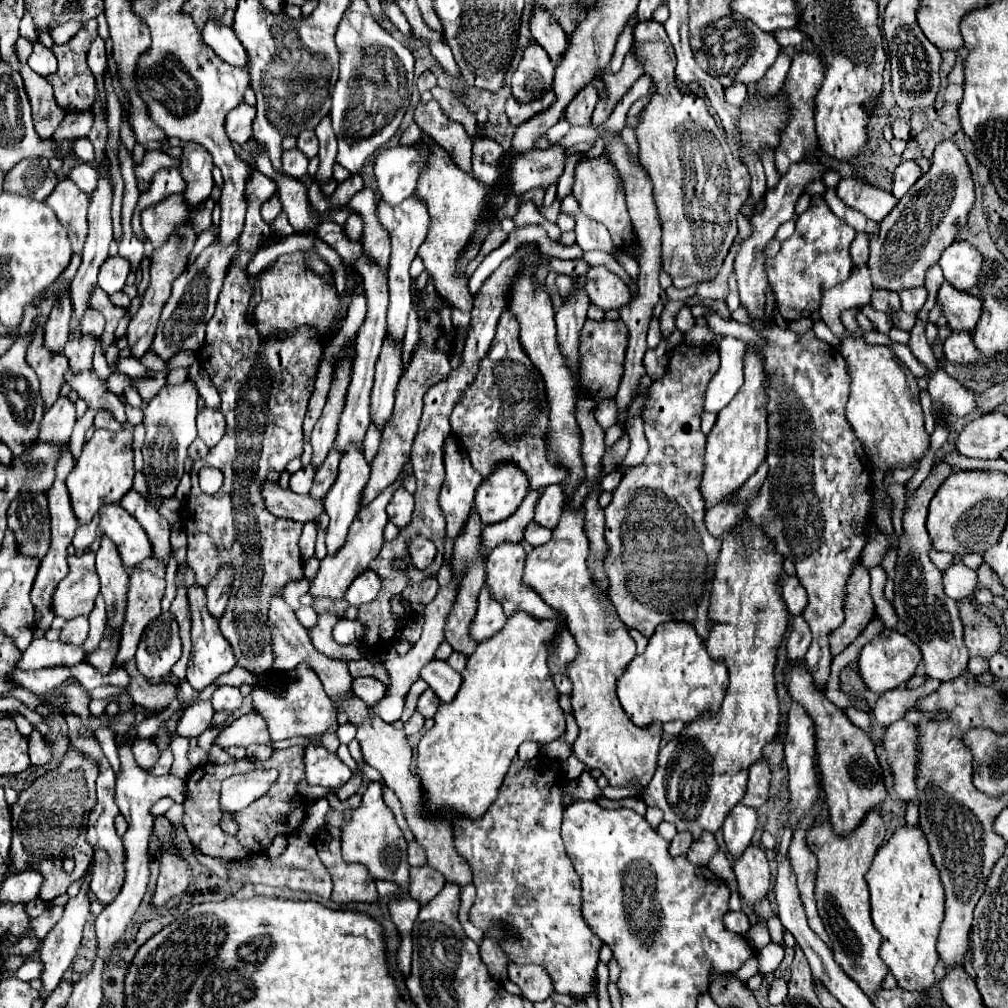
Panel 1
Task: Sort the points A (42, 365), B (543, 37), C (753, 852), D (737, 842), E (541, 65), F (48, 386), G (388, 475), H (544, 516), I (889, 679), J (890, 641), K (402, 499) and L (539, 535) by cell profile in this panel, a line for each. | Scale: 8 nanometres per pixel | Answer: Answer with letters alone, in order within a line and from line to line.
A F
B
C
D
E
G
H
I J
K
L

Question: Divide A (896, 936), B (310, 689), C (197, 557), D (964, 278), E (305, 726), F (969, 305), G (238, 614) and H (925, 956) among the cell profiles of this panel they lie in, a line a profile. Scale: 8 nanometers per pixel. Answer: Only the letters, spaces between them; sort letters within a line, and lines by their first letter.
A H
B E
C G
D
F

